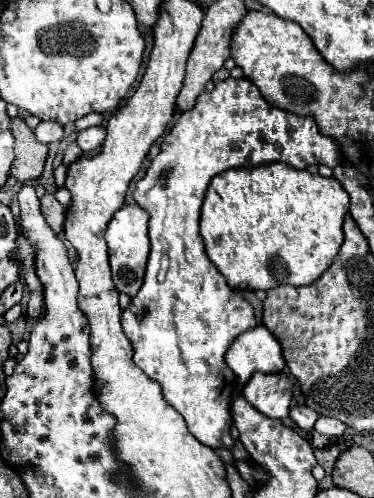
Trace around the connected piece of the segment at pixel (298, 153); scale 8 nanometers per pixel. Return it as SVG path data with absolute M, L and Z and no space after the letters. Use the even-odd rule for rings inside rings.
M227 78L227 80L223 80L223 82L217 82L211 92L203 92L203 94L197 98L197 104L195 104L193 110L187 110L187 112L183 112L183 114L179 116L179 120L177 120L177 122L171 126L171 130L163 136L161 152L153 158L151 166L147 168L145 176L137 182L137 188L135 188L135 192L133 192L135 202L137 202L143 210L147 210L147 212L151 214L151 220L149 220L151 254L149 254L149 262L147 262L145 282L143 282L141 290L137 292L137 296L131 298L131 304L127 306L127 310L123 312L123 330L125 330L127 338L129 338L131 344L133 344L133 350L135 350L133 360L135 360L135 364L137 364L139 368L143 368L143 372L149 374L151 380L159 382L159 386L163 388L163 398L183 416L183 420L187 422L189 432L191 432L199 442L203 442L203 444L209 446L209 448L231 448L231 446L235 444L235 440L231 438L231 430L229 430L229 428L231 428L231 422L233 422L233 420L231 420L231 392L233 392L233 386L235 386L235 374L229 370L229 366L225 364L225 358L223 358L223 356L225 356L229 344L231 344L241 332L251 330L251 328L257 326L257 320L255 320L255 314L253 314L253 306L251 306L247 300L243 300L241 296L237 296L237 294L229 288L229 284L227 284L227 280L223 278L223 274L211 264L211 260L209 260L207 254L205 254L203 238L201 238L201 234L199 234L201 204L203 204L207 186L209 186L209 182L213 180L213 176L217 176L217 174L221 174L223 170L229 170L229 168L243 168L243 166L253 168L253 166L261 166L261 164L267 164L267 162L285 162L285 164L289 164L289 166L293 166L293 168L297 168L297 170L305 170L305 168L311 166L311 164L317 164L317 166L325 164L325 166L329 166L329 168L335 168L335 166L341 162L341 150L337 148L337 144L333 144L333 140L329 140L327 136L321 136L321 132L319 132L319 128L317 128L317 122L315 122L311 116L297 116L297 114L293 114L293 112L285 112L285 110L281 110L281 108L275 108L275 106L267 104L265 98L261 96L261 92L257 90L257 86L255 86L251 80L247 80L247 78ZM165 252L169 254L169 268L167 268L167 272L163 274L163 272L161 272L161 256L163 256Z

